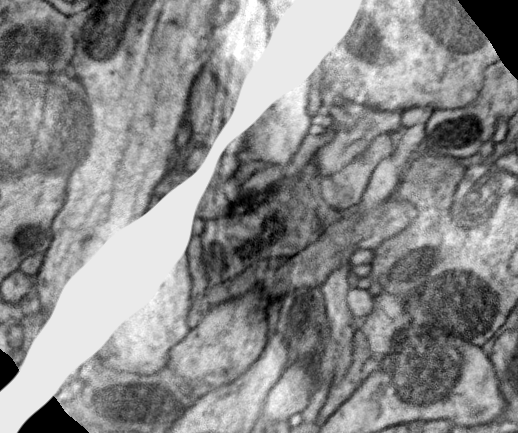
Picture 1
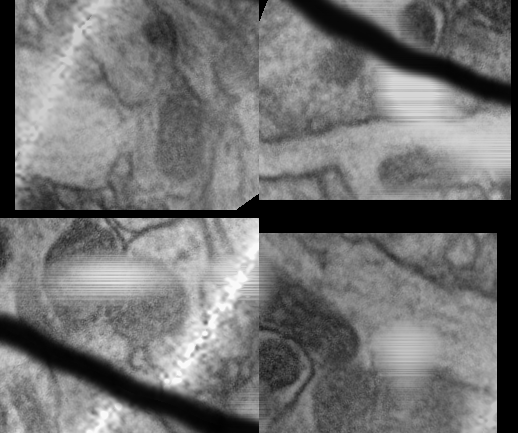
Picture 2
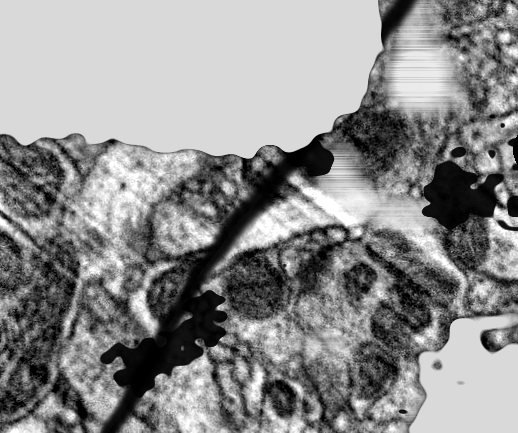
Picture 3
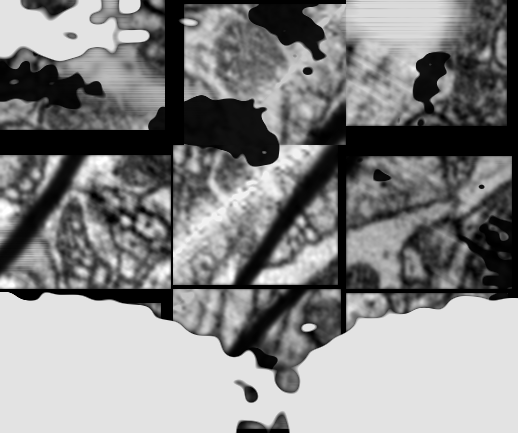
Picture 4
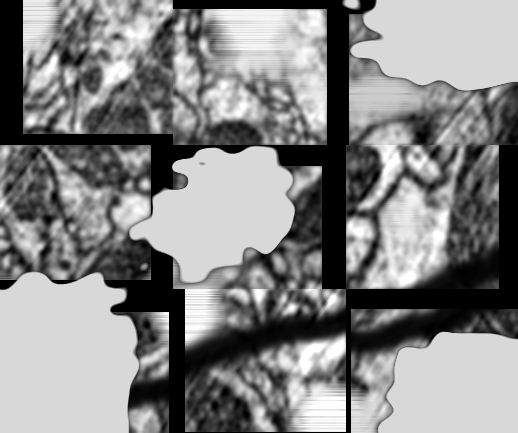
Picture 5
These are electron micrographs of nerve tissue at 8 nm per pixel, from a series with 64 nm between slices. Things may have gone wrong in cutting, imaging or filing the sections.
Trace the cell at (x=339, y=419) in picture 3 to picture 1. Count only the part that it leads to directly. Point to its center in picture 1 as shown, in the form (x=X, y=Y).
(x=511, y=164)

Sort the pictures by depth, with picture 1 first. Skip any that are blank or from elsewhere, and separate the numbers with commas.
1, 2, 4, 5, 3

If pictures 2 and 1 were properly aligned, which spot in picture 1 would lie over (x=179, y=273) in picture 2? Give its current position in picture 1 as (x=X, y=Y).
(x=450, y=399)

